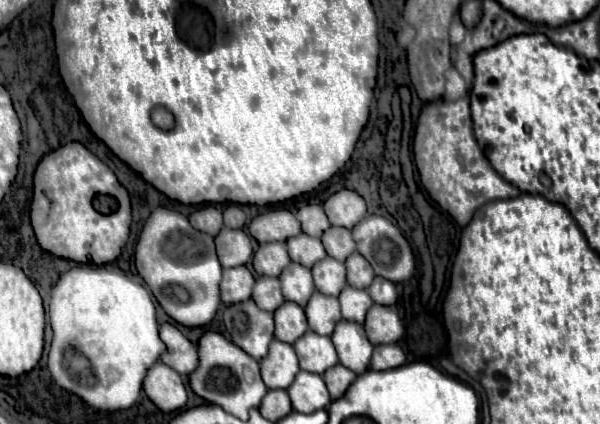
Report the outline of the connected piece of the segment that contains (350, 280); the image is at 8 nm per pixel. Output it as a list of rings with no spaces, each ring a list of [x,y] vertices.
[[[353,252],[353,254],[345,260],[345,266],[347,266],[347,284],[349,284],[349,286],[365,290],[365,288],[371,284],[375,272],[373,272],[371,264],[369,264],[359,252]]]

